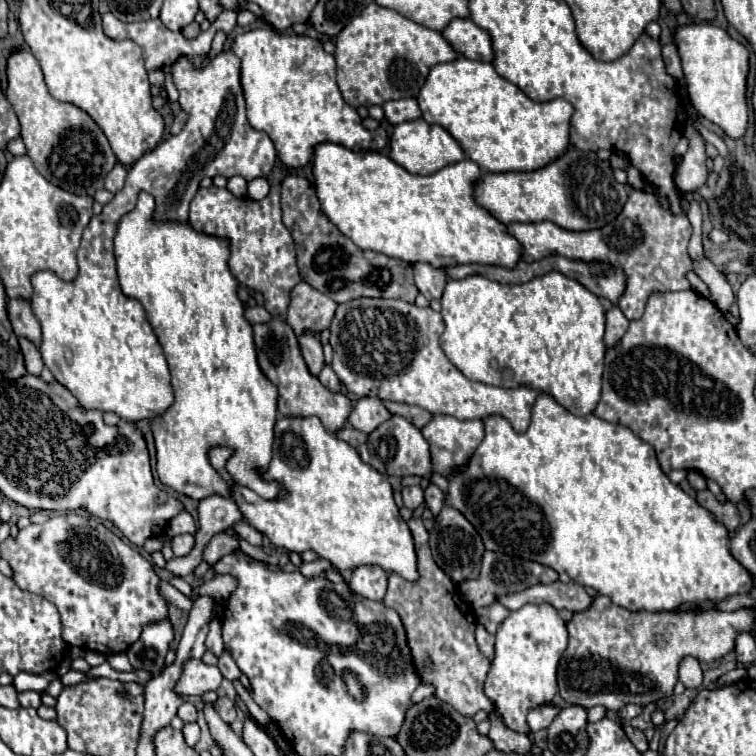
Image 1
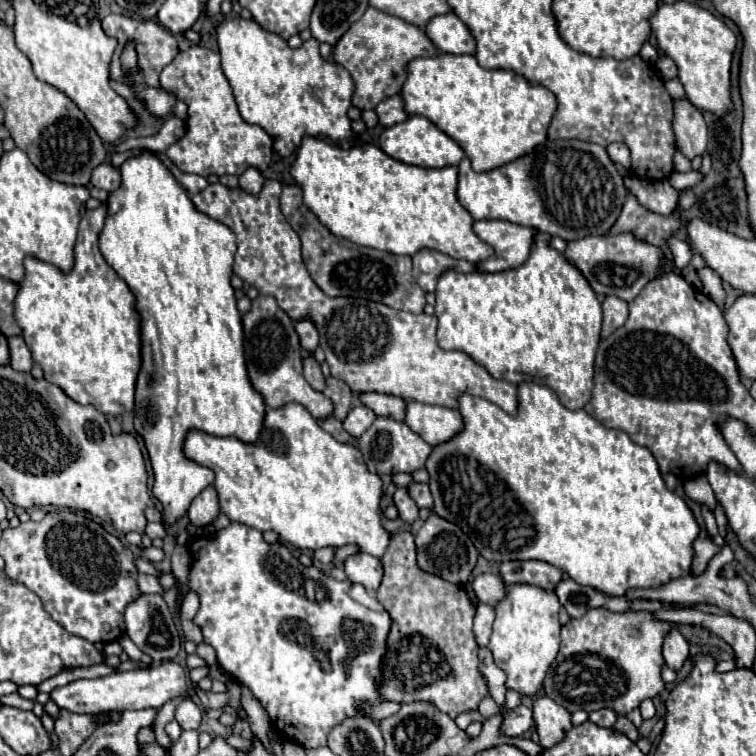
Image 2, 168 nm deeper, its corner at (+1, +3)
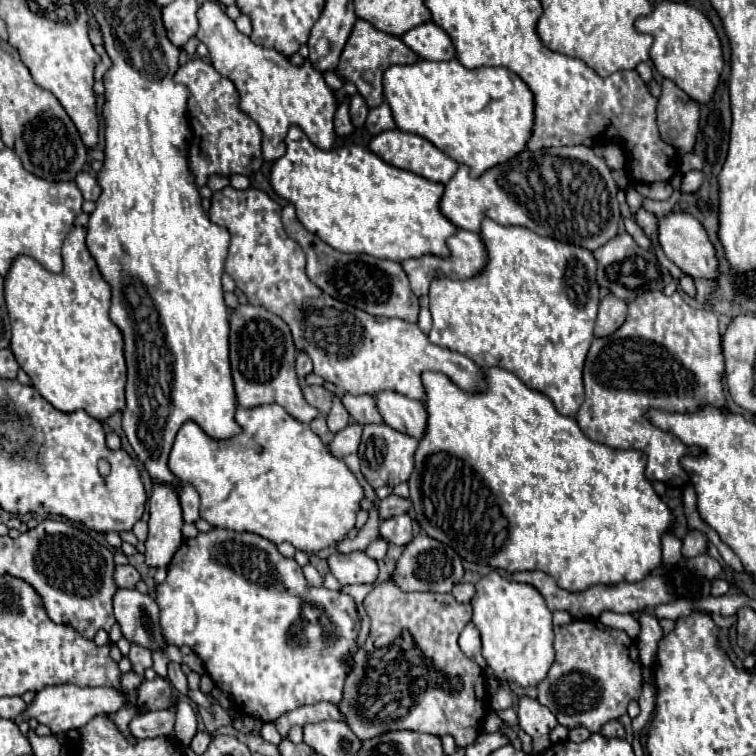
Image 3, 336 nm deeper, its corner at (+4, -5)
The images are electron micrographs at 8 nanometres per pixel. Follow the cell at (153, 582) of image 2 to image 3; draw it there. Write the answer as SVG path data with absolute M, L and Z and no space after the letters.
M124 564L124 566L116 566L114 568L114 582L120 588L134 588L134 584L140 580L140 574L136 572L134 566Z

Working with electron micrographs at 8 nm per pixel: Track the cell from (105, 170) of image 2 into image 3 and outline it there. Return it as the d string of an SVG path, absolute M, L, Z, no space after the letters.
M80 172L80 174L76 176L76 180L78 180L78 188L82 190L84 200L92 200L92 202L96 202L98 196L100 196L100 188L98 188L96 178L94 178L92 174L88 174L88 172Z

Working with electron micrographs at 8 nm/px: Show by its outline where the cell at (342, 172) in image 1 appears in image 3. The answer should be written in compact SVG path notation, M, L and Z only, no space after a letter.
M290 126L286 152L270 168L270 186L278 196L298 206L304 228L334 250L364 252L394 262L424 254L450 254L446 240L456 232L456 226L442 216L438 206L444 186L390 166L364 146L320 150L298 126Z

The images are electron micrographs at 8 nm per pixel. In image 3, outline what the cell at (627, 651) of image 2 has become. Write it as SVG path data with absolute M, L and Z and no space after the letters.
M588 620L556 626L554 634L556 660L548 676L538 684L538 702L550 708L558 724L566 728L584 726L592 734L600 732L608 720L624 716L628 702L640 696L642 668L638 648L628 634Z

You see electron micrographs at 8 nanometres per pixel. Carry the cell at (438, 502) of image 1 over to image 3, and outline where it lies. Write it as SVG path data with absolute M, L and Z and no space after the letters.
M390 494L390 496L386 496L384 500L380 500L380 504L378 504L378 518L380 518L380 522L382 522L382 520L388 520L388 518L392 518L392 516L404 514L404 512L408 512L408 510L410 510L410 500L404 500L404 498L400 498L400 496Z

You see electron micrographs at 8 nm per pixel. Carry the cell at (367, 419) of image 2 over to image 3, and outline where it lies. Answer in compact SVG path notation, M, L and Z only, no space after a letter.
M348 424L344 430L336 432L334 440L330 442L330 454L336 458L344 458L348 454L358 452L358 444L362 438L362 426L360 424Z

